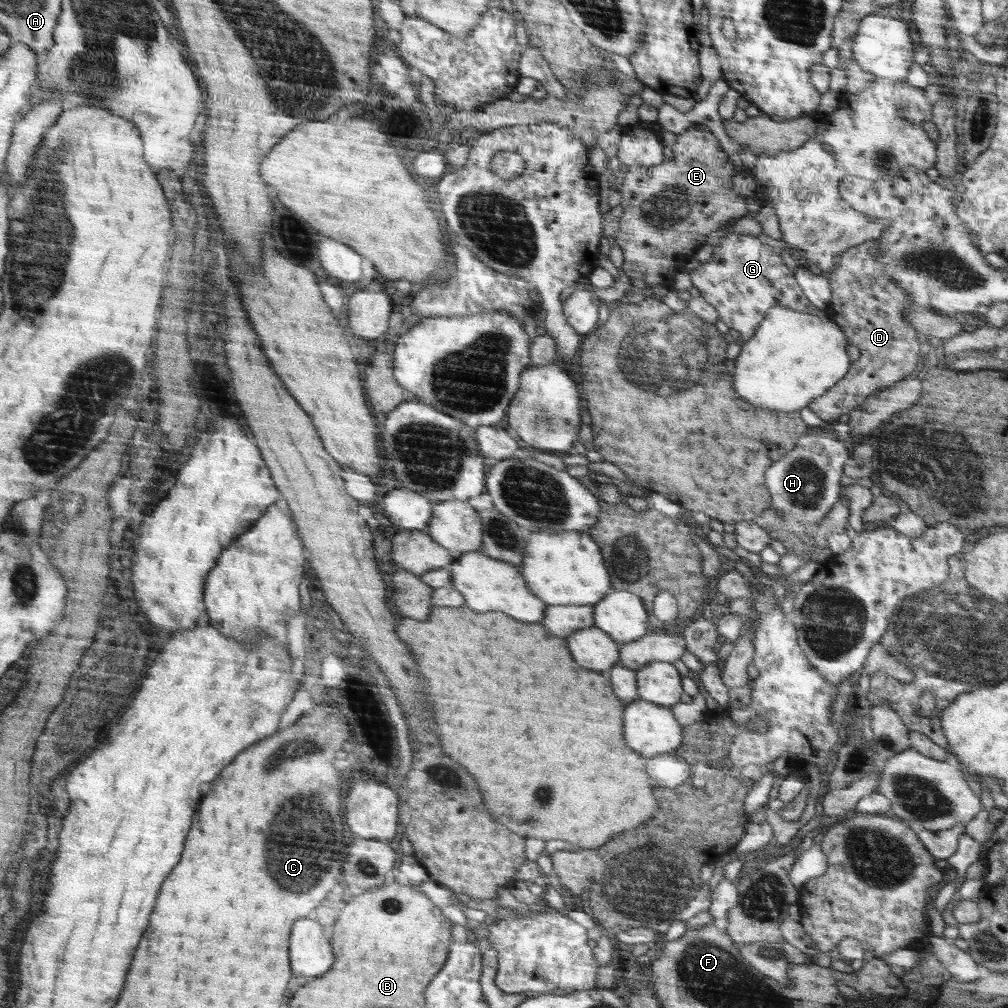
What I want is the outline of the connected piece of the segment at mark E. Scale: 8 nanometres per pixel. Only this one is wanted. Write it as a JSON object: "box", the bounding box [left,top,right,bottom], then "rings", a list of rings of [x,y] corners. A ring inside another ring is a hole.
{"box":[611,124,748,288],"rings":[[[694,124],[678,132],[671,150],[671,159],[662,166],[626,168],[625,180],[618,186],[622,195],[619,205],[623,208],[620,230],[611,239],[623,251],[625,275],[650,286],[661,284],[670,288],[674,274],[693,258],[692,250],[700,238],[704,240],[706,234],[748,212],[748,199],[741,197],[732,185],[735,166],[708,126]]]}

